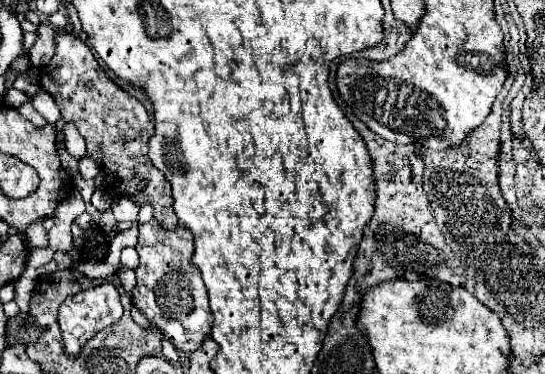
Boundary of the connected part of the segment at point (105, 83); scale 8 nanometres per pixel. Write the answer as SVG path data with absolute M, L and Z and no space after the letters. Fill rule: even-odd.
M59 32L57 34L57 50L55 56L51 58L51 62L43 68L39 68L39 82L41 86L55 98L63 118L67 122L75 122L79 134L85 138L87 142L87 154L99 164L99 168L103 172L109 174L111 178L111 186L113 190L119 192L119 196L129 194L127 198L131 202L135 202L137 206L141 206L143 202L149 202L153 206L153 216L159 222L159 226L163 230L175 230L179 226L179 220L173 212L173 198L171 198L171 190L169 190L169 182L165 180L165 176L149 162L147 156L147 142L153 136L153 120L147 114L145 106L133 98L127 90L123 90L121 86L117 86L113 80L109 80L109 76L103 72L103 68L99 66L97 58L93 56L91 48L81 42L79 38L71 38L67 32ZM145 182L143 190L137 190L139 184Z

